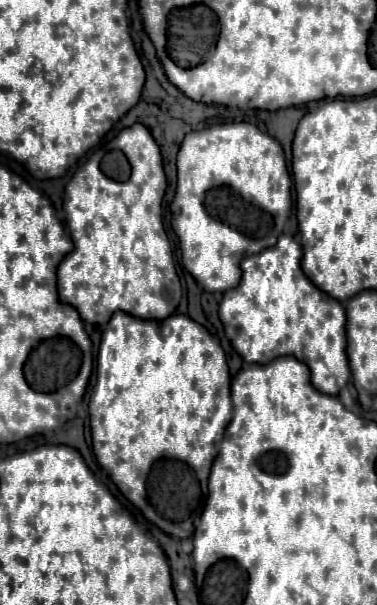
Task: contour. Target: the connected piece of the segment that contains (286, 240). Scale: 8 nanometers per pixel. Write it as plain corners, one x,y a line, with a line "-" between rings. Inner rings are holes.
281,235
273,247
241,261
241,273
243,273
241,283
223,295
223,301
219,305
219,319
233,349
247,363
267,365
269,359
273,361
279,355
297,357
297,361
307,363
307,367
311,369
311,383
319,393
337,395
351,377
345,353
345,309
339,301
319,291
305,277
299,261
301,261
301,245
289,235

